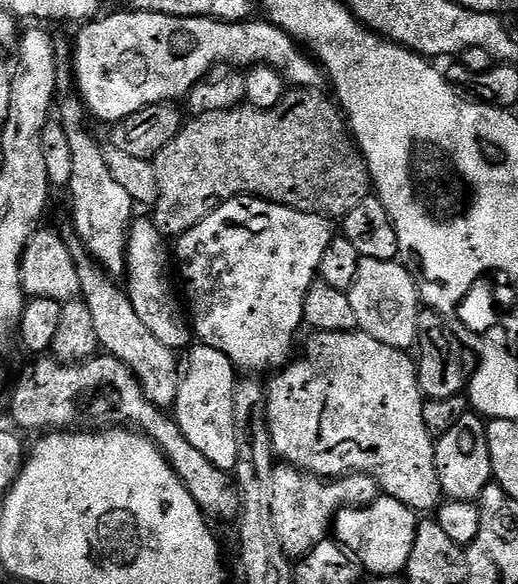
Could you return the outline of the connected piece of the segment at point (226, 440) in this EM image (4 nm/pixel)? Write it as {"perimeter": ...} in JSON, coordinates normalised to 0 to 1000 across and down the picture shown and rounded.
{"perimeter":[[[388,587],[376,589],[357,606],[351,654],[332,702],[347,738],[419,803],[448,807],[459,791],[456,717],[452,716],[452,663],[456,634],[452,620],[425,601]]]}

